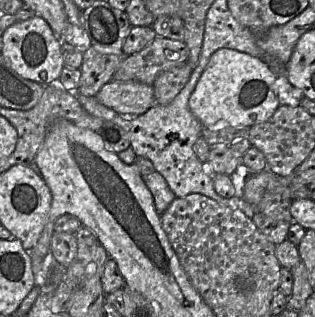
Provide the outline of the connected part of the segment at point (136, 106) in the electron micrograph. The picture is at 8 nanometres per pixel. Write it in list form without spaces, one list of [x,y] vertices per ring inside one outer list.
[[[112,80],[95,98],[120,114],[130,115],[142,115],[156,104],[152,85],[137,81]]]

